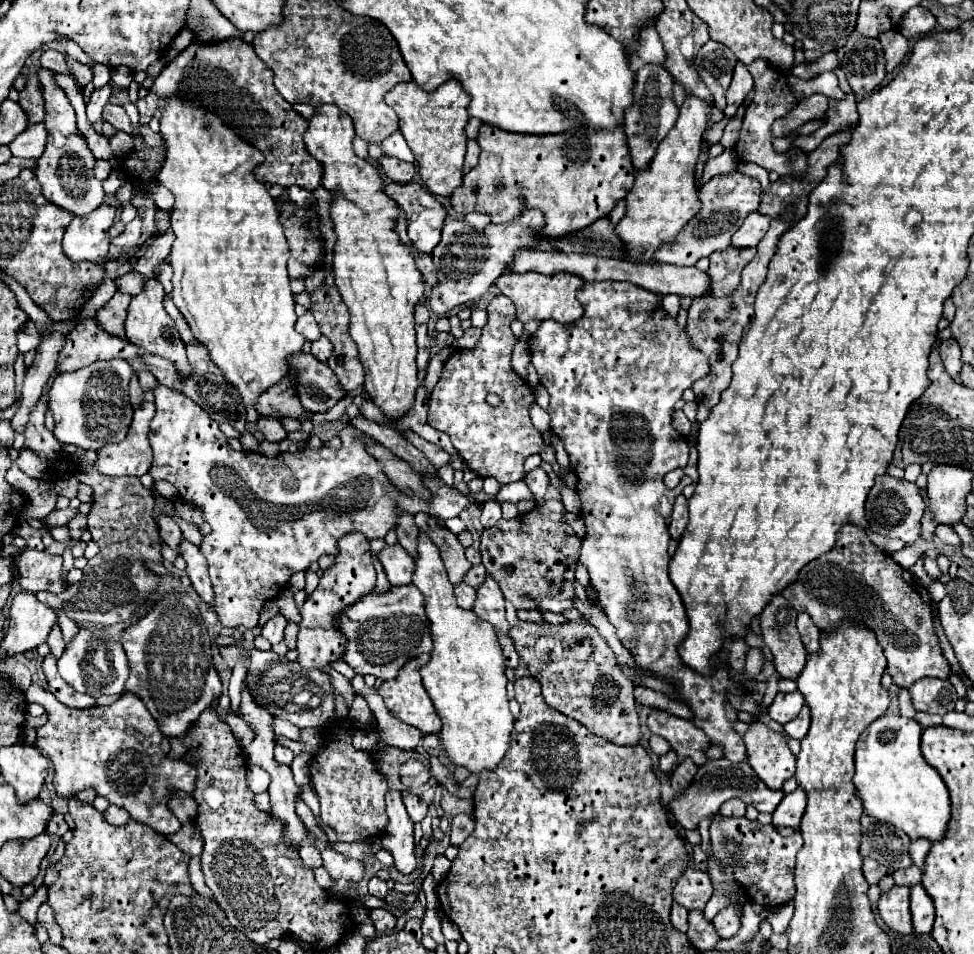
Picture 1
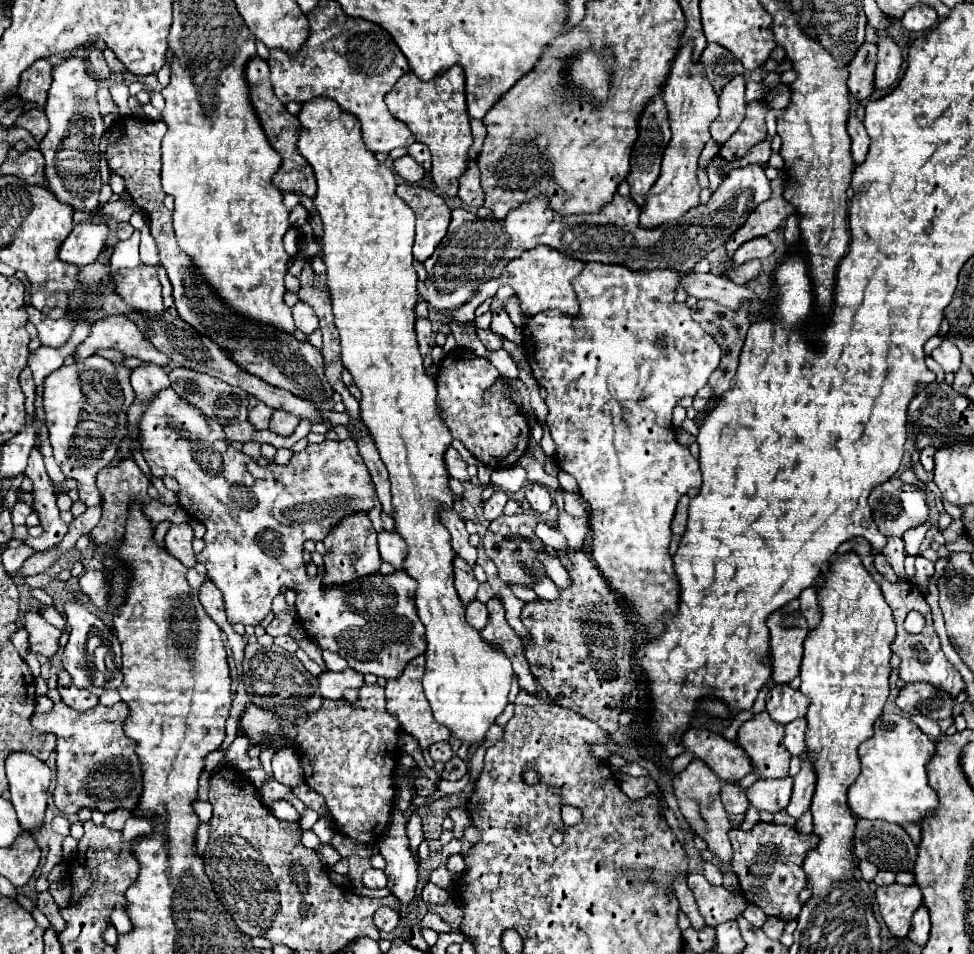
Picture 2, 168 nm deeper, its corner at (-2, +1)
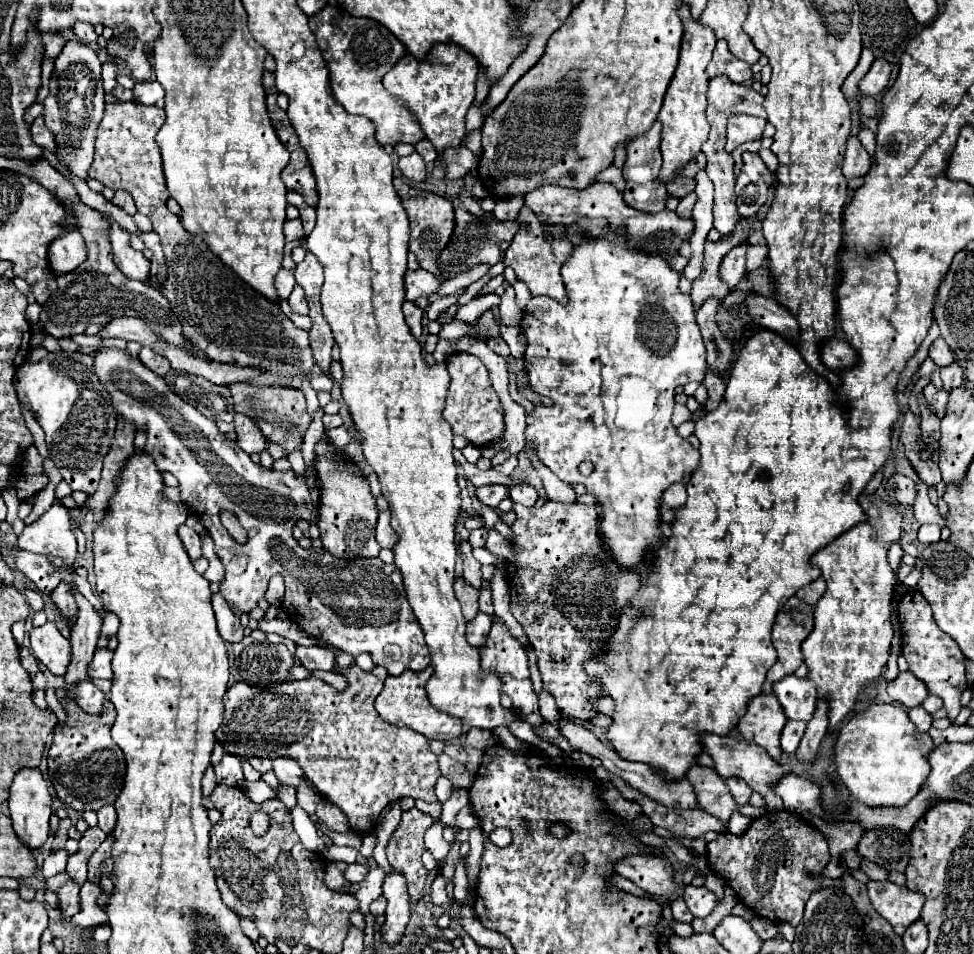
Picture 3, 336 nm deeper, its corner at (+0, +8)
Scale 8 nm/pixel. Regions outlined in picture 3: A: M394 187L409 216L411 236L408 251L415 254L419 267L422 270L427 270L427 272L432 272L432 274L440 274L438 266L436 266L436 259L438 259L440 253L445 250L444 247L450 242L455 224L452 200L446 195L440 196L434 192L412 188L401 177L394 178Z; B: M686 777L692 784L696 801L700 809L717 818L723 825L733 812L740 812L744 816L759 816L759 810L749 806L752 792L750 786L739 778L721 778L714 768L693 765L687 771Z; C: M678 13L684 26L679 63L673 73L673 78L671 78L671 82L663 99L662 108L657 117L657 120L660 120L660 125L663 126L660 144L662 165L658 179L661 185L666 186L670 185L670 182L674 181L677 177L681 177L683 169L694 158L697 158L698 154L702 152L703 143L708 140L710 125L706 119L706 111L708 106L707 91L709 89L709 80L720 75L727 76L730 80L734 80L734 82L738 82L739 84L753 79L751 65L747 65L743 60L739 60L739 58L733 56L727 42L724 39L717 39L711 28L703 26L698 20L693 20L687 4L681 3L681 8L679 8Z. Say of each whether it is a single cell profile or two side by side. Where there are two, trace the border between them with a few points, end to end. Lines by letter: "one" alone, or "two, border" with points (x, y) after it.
A: one
B: two, border (724, 779), (723, 781), (730, 791), (732, 799), (738, 805), (748, 803)
C: two, border (717, 39), (705, 69), (706, 74), (710, 78)

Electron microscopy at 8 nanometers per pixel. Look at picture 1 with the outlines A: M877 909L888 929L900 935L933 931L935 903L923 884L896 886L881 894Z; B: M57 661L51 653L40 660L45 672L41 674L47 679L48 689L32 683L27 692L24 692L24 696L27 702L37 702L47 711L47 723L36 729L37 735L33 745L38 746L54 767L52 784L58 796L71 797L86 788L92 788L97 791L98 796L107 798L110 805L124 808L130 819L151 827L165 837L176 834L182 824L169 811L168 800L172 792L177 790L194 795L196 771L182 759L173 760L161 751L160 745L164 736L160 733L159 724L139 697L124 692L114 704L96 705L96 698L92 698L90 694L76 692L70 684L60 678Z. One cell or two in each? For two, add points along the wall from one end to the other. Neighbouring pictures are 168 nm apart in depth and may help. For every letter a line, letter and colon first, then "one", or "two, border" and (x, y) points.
A: two, border (910, 887), (909, 910), (914, 932)
B: two, border (47, 689), (68, 707), (85, 708), (95, 705)

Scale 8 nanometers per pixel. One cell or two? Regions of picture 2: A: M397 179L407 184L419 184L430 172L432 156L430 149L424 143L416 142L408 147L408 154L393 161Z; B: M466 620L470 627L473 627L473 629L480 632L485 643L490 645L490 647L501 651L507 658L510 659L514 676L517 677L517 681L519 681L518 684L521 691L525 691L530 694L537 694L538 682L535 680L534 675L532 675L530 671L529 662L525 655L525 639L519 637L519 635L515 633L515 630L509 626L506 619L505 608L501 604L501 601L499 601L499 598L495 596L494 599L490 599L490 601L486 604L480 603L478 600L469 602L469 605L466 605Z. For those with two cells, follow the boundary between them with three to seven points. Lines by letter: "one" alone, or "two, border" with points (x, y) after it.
A: two, border (407, 154), (417, 162), (427, 172)
B: two, border (486, 604), (487, 622), (479, 631)

